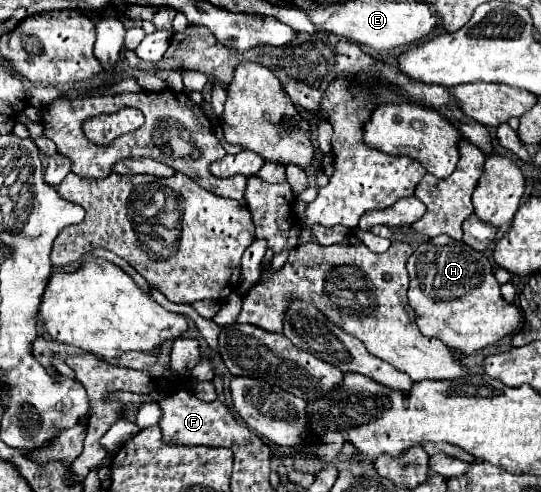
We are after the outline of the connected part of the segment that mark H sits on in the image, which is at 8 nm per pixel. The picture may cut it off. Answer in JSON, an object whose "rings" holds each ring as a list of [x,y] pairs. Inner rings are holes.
{"rings":[[[443,234],[429,238],[411,254],[407,270],[407,302],[417,312],[419,330],[425,336],[439,338],[453,352],[473,354],[519,330],[523,320],[519,306],[503,300],[491,262],[465,242],[455,242]]]}

